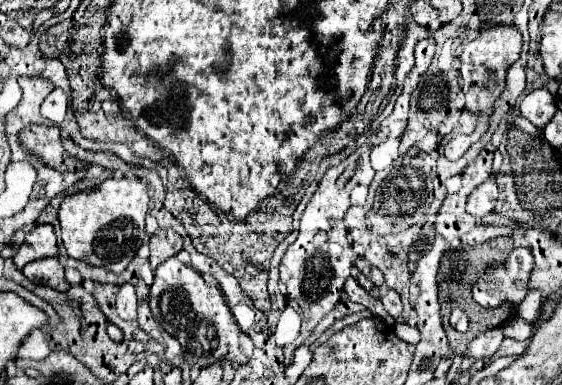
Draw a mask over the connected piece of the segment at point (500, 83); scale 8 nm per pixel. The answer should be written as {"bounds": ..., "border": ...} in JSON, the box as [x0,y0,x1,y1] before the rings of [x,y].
{"bounds":[460,26,522,138],"border":[[[496,26],[482,30],[474,40],[462,46],[460,54],[460,74],[462,74],[462,94],[466,100],[466,110],[478,116],[476,138],[480,138],[490,124],[490,114],[494,112],[494,104],[506,86],[506,72],[518,60],[522,48],[522,34],[516,26]]]}

